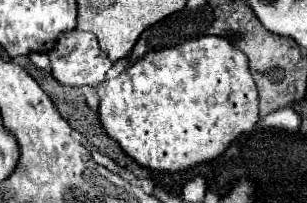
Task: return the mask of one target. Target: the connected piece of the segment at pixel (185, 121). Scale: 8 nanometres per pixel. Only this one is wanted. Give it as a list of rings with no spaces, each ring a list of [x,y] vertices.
[[[204,35],[174,47],[150,51],[122,75],[106,81],[98,115],[104,131],[142,167],[154,171],[184,171],[202,161],[216,159],[242,133],[258,121],[258,89],[248,69],[248,57],[226,37]]]

